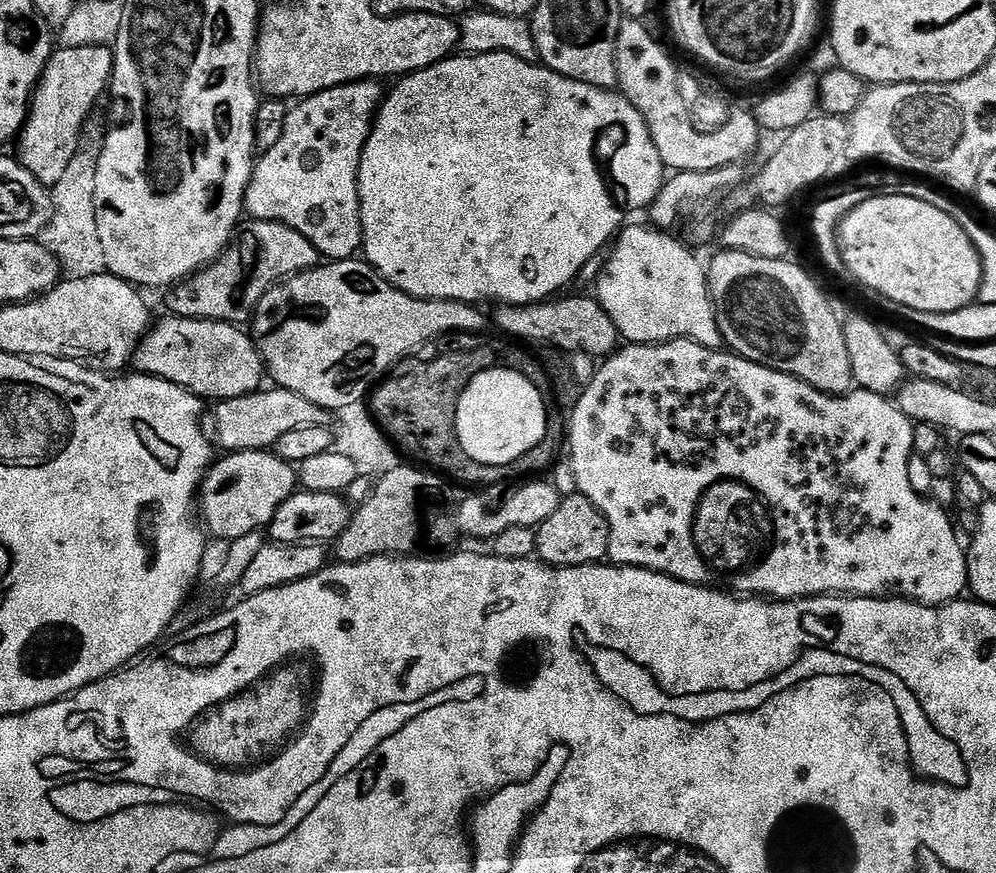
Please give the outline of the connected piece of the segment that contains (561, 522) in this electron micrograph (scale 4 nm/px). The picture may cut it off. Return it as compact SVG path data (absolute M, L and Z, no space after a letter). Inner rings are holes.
M579 494L565 497L535 534L536 556L550 568L582 568L601 563L608 555L610 530L606 518Z

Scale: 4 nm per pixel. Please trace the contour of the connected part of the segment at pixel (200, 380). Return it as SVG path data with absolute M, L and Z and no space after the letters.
M171 314L165 317L149 327L147 336L136 347L134 368L137 373L177 384L205 402L242 398L261 391L263 384L260 383L266 380L266 365L260 359L260 349L253 337L243 327Z

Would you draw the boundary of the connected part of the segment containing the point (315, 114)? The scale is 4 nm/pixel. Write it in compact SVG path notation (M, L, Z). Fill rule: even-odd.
M358 80L354 84L343 84L303 97L297 103L300 105L289 111L282 139L256 160L256 170L244 199L245 213L252 216L253 221L268 220L272 224L285 224L290 226L290 230L298 230L298 234L309 240L325 261L353 259L364 243L358 190L360 159L382 103L380 88L375 80Z

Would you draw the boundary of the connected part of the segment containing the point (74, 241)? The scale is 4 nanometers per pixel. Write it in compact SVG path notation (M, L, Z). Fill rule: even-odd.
M100 144L81 147L70 160L69 168L61 181L51 189L53 214L51 222L43 229L40 243L57 261L61 269L71 278L85 280L108 272L102 242L99 241L97 222L97 159L100 157Z

